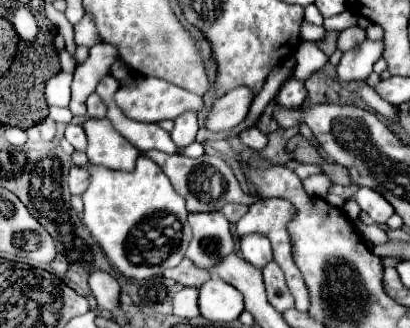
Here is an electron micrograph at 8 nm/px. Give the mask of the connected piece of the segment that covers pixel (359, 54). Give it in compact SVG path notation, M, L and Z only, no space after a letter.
M365 39L353 49L345 51L337 65L337 79L341 83L351 83L359 79L367 79L373 73L373 63L383 57L383 39L373 41Z

